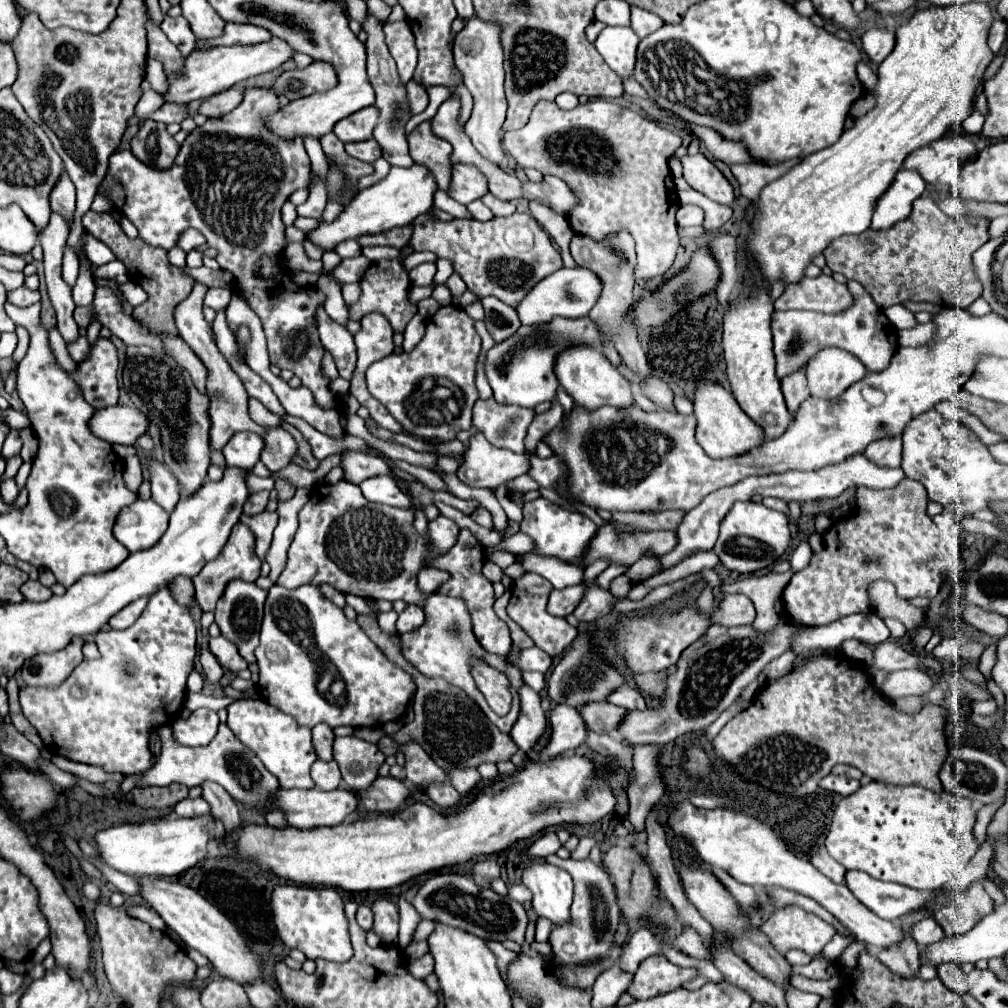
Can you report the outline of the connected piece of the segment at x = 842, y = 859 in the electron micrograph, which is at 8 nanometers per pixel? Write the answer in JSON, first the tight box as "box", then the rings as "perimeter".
{"box":[826,782,978,890],"perimeter":[[[870,782],[838,802],[826,836],[826,850],[846,870],[862,870],[876,880],[898,882],[916,890],[938,890],[976,854],[978,842],[974,836],[974,824],[976,810],[968,798],[958,798],[948,790],[932,792],[916,786]]]}

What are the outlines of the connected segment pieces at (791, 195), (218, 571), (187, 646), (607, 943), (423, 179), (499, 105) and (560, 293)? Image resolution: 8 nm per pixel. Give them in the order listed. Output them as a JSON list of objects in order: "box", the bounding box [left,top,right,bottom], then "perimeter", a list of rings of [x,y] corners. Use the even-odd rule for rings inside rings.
[{"box":[740,4,994,284],"perimeter":[[[956,4],[956,8],[928,6],[914,12],[908,26],[896,30],[896,46],[880,64],[878,84],[872,90],[876,106],[864,116],[856,118],[854,126],[848,128],[838,142],[802,158],[784,176],[768,182],[760,190],[756,216],[750,224],[750,230],[740,236],[742,248],[756,276],[760,276],[766,284],[798,284],[804,278],[806,266],[812,264],[812,260],[822,254],[830,242],[844,234],[862,234],[870,228],[872,208],[876,208],[878,198],[892,184],[904,158],[924,144],[940,140],[950,126],[970,116],[982,74],[994,58],[986,44],[992,20],[994,18],[988,4]]]},{"box":[192,522,262,612],"perimeter":[[[238,522],[232,528],[232,534],[230,534],[226,546],[222,548],[222,552],[218,554],[218,558],[214,558],[208,564],[204,564],[204,568],[192,578],[194,588],[196,588],[196,600],[198,600],[200,608],[204,612],[214,610],[214,606],[216,606],[218,598],[222,596],[226,584],[230,580],[234,580],[234,578],[242,578],[246,582],[254,582],[260,576],[260,564],[262,564],[262,560],[254,552],[254,536],[252,536],[252,530],[248,526],[244,526],[242,522]]]},{"box":[22,590,196,774],"perimeter":[[[158,590],[130,628],[100,630],[94,642],[102,658],[82,660],[58,688],[24,686],[22,712],[56,756],[98,766],[110,774],[148,770],[148,730],[172,724],[184,704],[186,680],[196,658],[196,624],[190,610],[180,606],[168,590]]]},{"box":[546,854,620,966],"perimeter":[[[554,854],[554,856],[548,856],[546,860],[558,868],[564,868],[574,880],[572,920],[564,928],[554,928],[550,934],[554,956],[558,956],[564,964],[572,964],[572,966],[588,966],[608,958],[612,948],[616,946],[616,932],[620,924],[620,908],[618,908],[616,888],[610,874],[604,868],[596,866],[590,858],[562,860]]]},{"box":[306,164,436,252],"perimeter":[[[414,164],[412,168],[390,168],[388,176],[380,180],[378,184],[360,190],[348,204],[346,208],[338,214],[334,222],[322,220],[318,228],[306,232],[306,240],[316,244],[318,248],[332,252],[340,242],[346,240],[358,240],[360,236],[368,234],[382,234],[388,232],[396,226],[406,226],[410,224],[416,216],[428,212],[432,208],[432,196],[436,192],[436,180],[428,172],[428,168]]]},{"box":[454,16,508,170],"perimeter":[[[472,16],[470,20],[466,20],[466,26],[462,28],[462,32],[456,34],[454,64],[462,72],[464,86],[468,88],[468,92],[474,98],[472,114],[470,114],[468,122],[464,124],[466,136],[472,140],[472,144],[484,158],[488,158],[488,160],[500,164],[504,170],[508,170],[508,158],[506,158],[504,150],[500,148],[500,132],[502,132],[500,126],[506,116],[504,66],[502,66],[504,54],[502,54],[500,34],[502,34],[500,24],[496,24],[494,20],[482,20],[482,18]]]},{"box":[516,266,602,324],"perimeter":[[[584,266],[560,268],[558,272],[540,280],[540,284],[536,284],[536,288],[532,288],[528,296],[524,296],[520,306],[516,306],[516,312],[522,324],[542,324],[552,320],[552,316],[564,316],[564,318],[586,316],[590,308],[596,304],[600,292],[602,292],[602,282],[592,270]]]}]

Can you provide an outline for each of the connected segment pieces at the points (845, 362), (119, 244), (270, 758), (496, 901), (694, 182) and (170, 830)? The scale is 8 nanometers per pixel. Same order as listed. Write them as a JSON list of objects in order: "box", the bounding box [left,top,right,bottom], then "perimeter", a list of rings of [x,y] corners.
[{"box":[806,346,868,400],"perimeter":[[[830,346],[822,348],[806,368],[810,394],[826,400],[838,398],[850,384],[862,380],[866,374],[868,370],[856,356]]]},{"box":[82,210,194,332],"perimeter":[[[88,210],[84,216],[82,216],[82,224],[88,232],[94,232],[94,236],[98,240],[102,240],[108,248],[112,248],[112,252],[116,254],[116,258],[120,262],[124,262],[124,266],[128,268],[128,274],[130,274],[130,280],[140,284],[146,292],[148,292],[148,300],[140,306],[134,308],[136,312],[136,318],[142,320],[148,328],[152,330],[166,330],[166,332],[176,332],[176,326],[174,326],[174,320],[172,320],[172,308],[176,304],[180,304],[180,300],[184,300],[192,288],[194,288],[194,278],[188,276],[182,268],[178,266],[172,266],[166,258],[166,250],[164,248],[158,248],[158,246],[150,246],[146,244],[140,236],[138,238],[128,238],[124,234],[124,230],[120,228],[120,224],[116,222],[116,218],[108,212],[92,212]]]},{"box":[228,702,316,788],"perimeter":[[[232,702],[228,706],[228,728],[242,740],[248,748],[252,748],[266,768],[274,776],[282,788],[312,788],[314,782],[310,778],[310,766],[316,762],[316,752],[310,740],[310,730],[302,728],[292,720],[292,716],[282,714],[278,708],[268,706],[266,702]]]},{"box":[414,874,528,944],"perimeter":[[[436,874],[428,878],[414,898],[414,908],[426,920],[444,920],[446,924],[464,928],[484,940],[514,940],[524,944],[528,916],[522,904],[490,888],[478,886],[468,874]]]},{"box":[682,154,734,206],"perimeter":[[[702,154],[694,156],[684,156],[682,158],[684,166],[684,180],[704,196],[712,198],[718,204],[730,206],[734,202],[734,188],[730,182],[724,178],[724,174]]]},{"box":[94,814,208,878],"perimeter":[[[168,814],[166,818],[150,824],[110,826],[98,832],[94,840],[100,860],[122,874],[128,874],[132,878],[178,876],[206,856],[208,818],[178,818],[174,814]]]}]

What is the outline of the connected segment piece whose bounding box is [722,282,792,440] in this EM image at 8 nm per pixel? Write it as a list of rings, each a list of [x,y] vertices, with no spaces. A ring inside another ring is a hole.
[[[758,284],[758,296],[750,300],[734,300],[724,316],[724,354],[728,366],[728,380],[732,394],[740,408],[762,428],[764,440],[778,438],[786,432],[792,422],[790,410],[784,402],[780,380],[774,374],[774,352],[772,352],[772,332],[770,316],[774,312],[770,290],[766,284]]]

